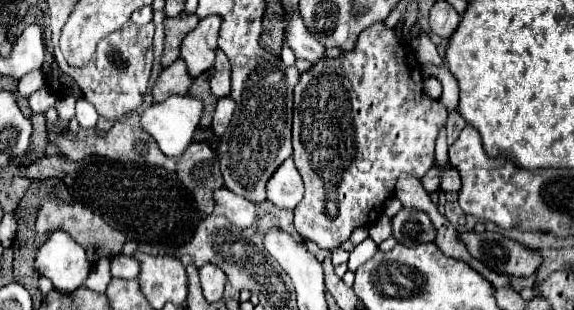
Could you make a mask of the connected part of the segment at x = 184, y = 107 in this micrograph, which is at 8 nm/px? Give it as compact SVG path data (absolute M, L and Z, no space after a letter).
M172 95L166 101L152 103L148 109L144 109L140 125L148 135L154 137L154 141L158 143L158 147L164 155L178 157L192 143L192 137L194 137L200 117L202 117L202 103L198 99L194 99L190 95Z

